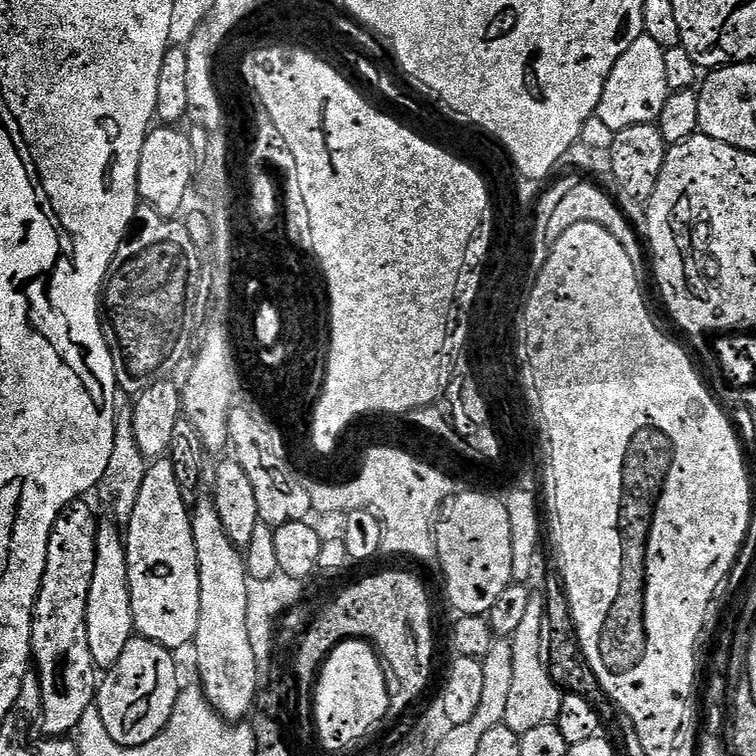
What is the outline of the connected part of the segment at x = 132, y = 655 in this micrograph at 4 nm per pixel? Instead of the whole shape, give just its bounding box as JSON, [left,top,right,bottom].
[102,638,182,747]

